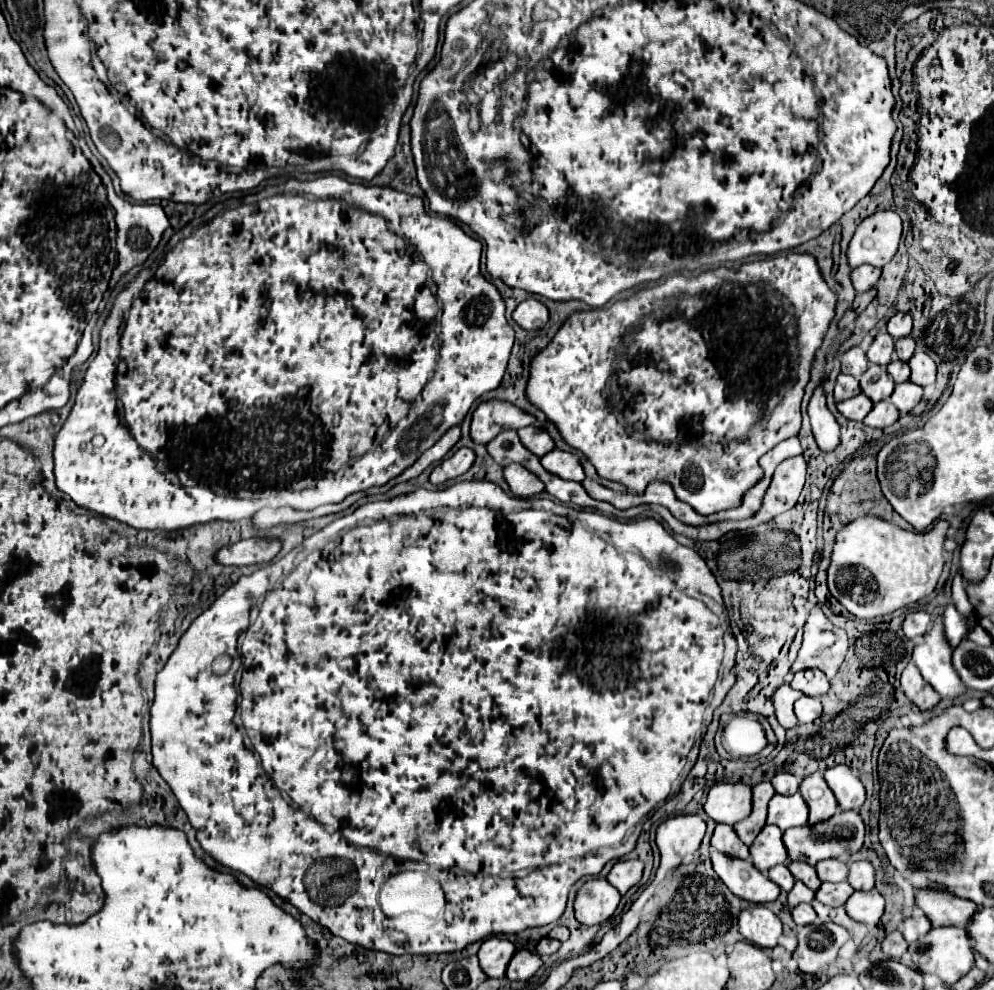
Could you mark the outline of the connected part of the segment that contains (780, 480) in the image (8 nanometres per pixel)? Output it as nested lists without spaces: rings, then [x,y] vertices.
[[[802,456],[784,460],[774,472],[772,484],[764,496],[764,506],[752,518],[740,522],[740,532],[770,522],[772,518],[794,508],[804,486],[804,476],[806,476],[806,462]]]

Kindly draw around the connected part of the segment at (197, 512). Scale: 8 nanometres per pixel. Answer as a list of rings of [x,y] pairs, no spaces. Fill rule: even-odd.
[[[332,174],[314,178],[314,180],[290,178],[284,184],[267,185],[259,193],[249,193],[244,196],[243,201],[246,204],[240,204],[234,210],[224,210],[224,204],[218,203],[205,213],[205,220],[204,217],[194,218],[188,225],[173,234],[167,246],[174,248],[166,254],[166,258],[158,266],[156,274],[153,274],[152,270],[142,269],[140,274],[136,276],[136,280],[128,282],[118,292],[114,304],[106,316],[106,322],[100,328],[98,352],[90,360],[88,368],[84,370],[84,374],[78,382],[78,392],[76,392],[74,406],[70,410],[70,418],[64,422],[64,428],[54,436],[56,488],[60,492],[68,494],[78,506],[92,510],[96,514],[102,514],[106,518],[114,518],[118,522],[124,522],[136,530],[182,530],[182,528],[188,528],[194,524],[204,524],[204,522],[218,520],[218,518],[234,522],[234,520],[244,520],[248,516],[254,516],[260,508],[290,506],[296,510],[314,510],[322,504],[342,502],[346,496],[350,496],[354,492],[368,490],[372,486],[382,486],[388,480],[396,478],[398,474],[402,474],[408,466],[412,466],[420,458],[418,454],[414,454],[414,450],[426,450],[426,448],[432,448],[436,444],[434,442],[434,436],[438,432],[436,426],[440,426],[440,436],[444,436],[444,432],[448,432],[452,426],[456,426],[464,420],[466,412],[470,410],[470,406],[474,404],[476,398],[480,398],[484,392],[498,388],[498,384],[506,372],[510,348],[514,344],[514,330],[504,316],[506,304],[504,304],[498,288],[492,282],[488,282],[480,272],[480,252],[482,252],[480,240],[468,236],[453,219],[426,214],[424,200],[420,196],[412,196],[412,194],[394,190],[390,186],[352,184],[352,182],[346,182],[340,176],[332,176]],[[292,194],[306,194],[312,198],[326,198],[326,200],[304,200],[304,196],[292,196]],[[428,274],[434,278],[432,284],[438,286],[438,300],[442,304],[442,326],[440,326],[438,336],[439,351],[434,348],[434,340],[432,340],[432,336],[436,336],[436,330],[434,330],[436,320],[428,320],[428,306],[436,306],[438,310],[440,310],[440,306],[436,300],[436,290],[432,290],[428,284]],[[118,354],[120,354],[122,364],[120,364],[120,372],[116,378],[116,366],[120,362]],[[116,396],[124,406],[124,422],[128,424],[128,428],[136,440],[130,436],[126,424],[118,418]],[[437,405],[442,408],[442,417],[435,421],[434,407]],[[80,444],[86,444],[84,452],[80,452]],[[148,452],[152,456],[162,456],[168,464],[172,464],[170,468],[174,468],[178,472],[180,484],[178,482],[174,484],[172,480],[166,478],[166,474],[158,472],[156,464]],[[184,484],[201,484],[201,496],[194,496],[194,500],[192,500],[192,496],[188,496],[188,488],[184,488]]]

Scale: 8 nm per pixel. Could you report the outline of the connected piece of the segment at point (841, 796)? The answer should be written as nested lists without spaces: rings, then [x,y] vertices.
[[[848,764],[832,766],[824,772],[828,786],[832,788],[842,810],[856,810],[864,804],[864,784],[852,774]]]

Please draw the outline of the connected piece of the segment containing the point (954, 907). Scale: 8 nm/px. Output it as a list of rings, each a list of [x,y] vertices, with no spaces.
[[[918,890],[916,906],[924,910],[932,926],[968,926],[978,906],[938,890]]]

